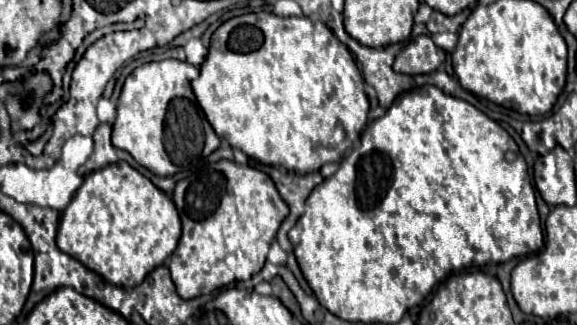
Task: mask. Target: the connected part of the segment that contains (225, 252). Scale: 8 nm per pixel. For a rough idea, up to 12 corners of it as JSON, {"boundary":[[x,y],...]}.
{"boundary":[[228,159],[178,181],[182,299],[262,269],[288,205]]}

